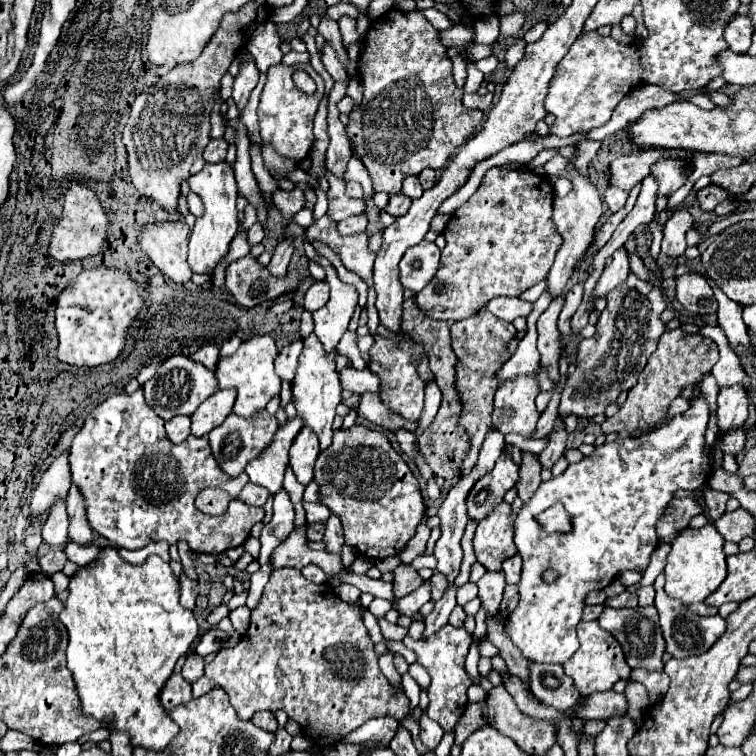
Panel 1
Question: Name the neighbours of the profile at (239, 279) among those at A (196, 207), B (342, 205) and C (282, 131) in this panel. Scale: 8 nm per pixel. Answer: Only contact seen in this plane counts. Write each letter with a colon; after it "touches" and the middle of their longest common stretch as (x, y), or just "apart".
A: apart
B: apart
C: apart

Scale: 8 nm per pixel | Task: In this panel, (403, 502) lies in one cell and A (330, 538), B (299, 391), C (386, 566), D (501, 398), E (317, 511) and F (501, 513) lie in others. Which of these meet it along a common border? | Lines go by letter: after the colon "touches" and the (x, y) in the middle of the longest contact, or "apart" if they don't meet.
A: touches (342, 525)
B: touches (331, 442)
C: touches (386, 557)
D: apart
E: touches (328, 508)
F: apart

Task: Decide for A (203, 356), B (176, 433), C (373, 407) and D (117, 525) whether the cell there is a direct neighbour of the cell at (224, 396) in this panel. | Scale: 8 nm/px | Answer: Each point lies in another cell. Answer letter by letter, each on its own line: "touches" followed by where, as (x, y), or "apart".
A: apart
B: touches (190, 424)
C: apart
D: touches (197, 436)

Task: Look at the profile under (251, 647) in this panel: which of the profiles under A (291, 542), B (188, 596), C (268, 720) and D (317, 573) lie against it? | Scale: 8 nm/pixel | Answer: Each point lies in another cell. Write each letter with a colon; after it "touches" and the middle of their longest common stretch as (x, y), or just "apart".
A: touches (286, 566)
B: apart
C: touches (260, 711)
D: touches (310, 580)

